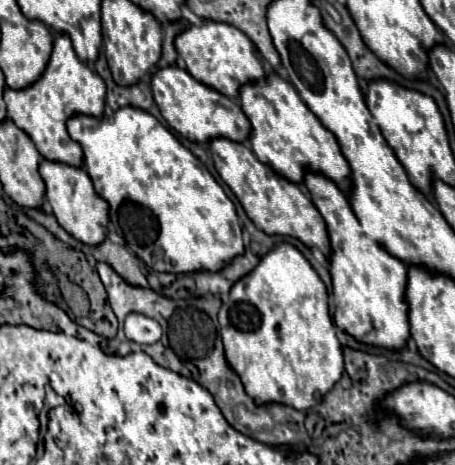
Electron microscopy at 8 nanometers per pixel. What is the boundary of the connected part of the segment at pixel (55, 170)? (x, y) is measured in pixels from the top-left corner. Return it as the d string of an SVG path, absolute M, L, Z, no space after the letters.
M42 161L40 163L40 175L46 183L46 199L52 205L56 221L80 243L86 245L100 245L106 239L108 231L108 221L110 221L110 205L94 193L94 185L84 169L76 169L64 163L52 163L52 161Z

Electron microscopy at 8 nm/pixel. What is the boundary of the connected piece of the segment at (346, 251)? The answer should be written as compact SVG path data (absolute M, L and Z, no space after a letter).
M308 173L304 179L304 185L310 193L312 203L316 205L316 209L320 211L320 215L324 217L326 225L328 225L328 235L330 235L330 247L332 247L332 255L330 255L330 273L332 273L332 283L334 283L334 301L336 301L336 309L334 309L334 321L336 325L352 335L356 341L372 345L372 347L384 347L390 351L398 351L406 347L406 341L410 337L410 327L408 327L408 305L406 305L406 277L408 277L408 265L398 261L396 257L388 255L380 245L370 243L362 231L360 231L360 223L350 207L348 197L324 175L320 173Z

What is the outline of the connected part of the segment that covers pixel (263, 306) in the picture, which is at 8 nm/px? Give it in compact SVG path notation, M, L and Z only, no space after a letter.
M288 243L274 247L260 259L252 273L242 277L232 287L230 301L222 305L218 321L226 361L236 371L244 391L254 399L256 405L280 403L298 411L310 409L322 401L322 397L334 387L344 371L342 345L336 337L336 325L330 317L326 285L306 257Z

